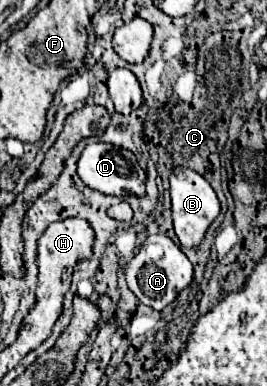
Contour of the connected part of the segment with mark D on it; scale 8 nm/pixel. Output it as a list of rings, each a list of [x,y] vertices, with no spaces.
[[[90,143],[84,147],[78,159],[78,175],[90,187],[106,195],[144,195],[146,173],[138,165],[136,157],[130,151],[118,149],[110,143]]]

